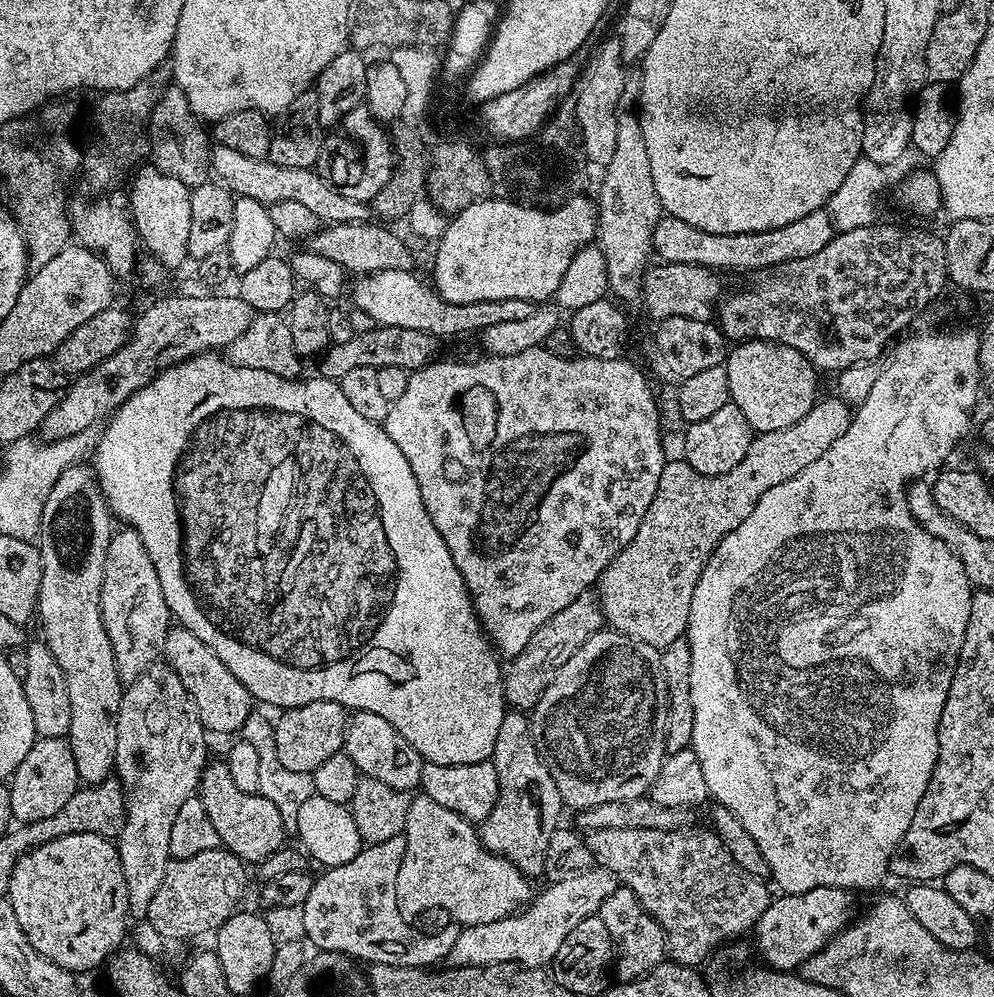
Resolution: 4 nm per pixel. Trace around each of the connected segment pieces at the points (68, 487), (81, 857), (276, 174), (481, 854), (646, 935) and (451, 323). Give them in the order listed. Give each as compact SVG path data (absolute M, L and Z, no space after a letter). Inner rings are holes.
M84 462L71 464L54 482L50 498L40 519L38 547L42 558L42 582L38 601L38 620L44 631L43 643L54 654L62 674L66 678L66 690L70 694L70 730L66 737L74 754L76 775L85 785L100 784L113 775L116 767L116 747L118 746L118 710L122 685L114 662L114 650L110 638L104 629L100 613L100 595L106 550L114 531L114 517L108 510L108 504L100 495L100 489L94 479L94 472Z
M70 834L28 849L14 866L6 898L12 903L14 918L18 918L18 926L22 926L30 946L70 973L88 972L100 963L101 967L123 945L120 943L124 940L128 895L120 854L111 839L98 834Z
M213 143L210 148L210 172L219 183L237 197L245 196L269 206L278 202L299 202L313 211L325 224L355 224L369 219L370 208L365 201L346 198L327 179L319 176L319 171L311 168L294 170L290 166L274 166L267 158L246 158L230 146Z
M423 794L412 796L402 834L406 838L406 858L402 858L402 870L398 870L396 897L398 910L406 918L416 918L412 916L420 916L423 912L441 908L442 911L449 912L457 920L453 921L460 926L494 922L503 916L519 912L534 895L534 888L528 885L531 884L529 877L519 872L503 856L497 856L495 852L484 849L473 821L464 820L454 814L454 810L446 810L446 806L438 806L434 798Z
M618 886L606 902L602 902L598 913L602 922L606 922L606 930L612 939L614 953L614 976L617 981L638 980L648 972L652 972L659 964L665 963L664 931L662 926L638 902L638 898L629 888Z
M382 270L361 275L356 285L351 285L350 296L357 309L365 311L377 325L406 327L424 331L437 338L456 336L459 332L474 332L494 326L498 322L510 322L514 318L526 318L534 308L527 300L499 300L498 302L474 302L473 304L447 304L437 294L435 287L423 284L412 270Z

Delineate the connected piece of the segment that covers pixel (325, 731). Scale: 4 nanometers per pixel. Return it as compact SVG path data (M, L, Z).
M333 700L306 702L297 708L283 709L277 716L280 717L275 717L272 737L278 762L282 762L286 770L312 773L318 766L322 766L322 762L326 762L326 758L342 751L350 712L338 702Z

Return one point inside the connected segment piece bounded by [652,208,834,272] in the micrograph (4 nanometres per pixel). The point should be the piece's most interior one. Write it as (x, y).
(676, 242)

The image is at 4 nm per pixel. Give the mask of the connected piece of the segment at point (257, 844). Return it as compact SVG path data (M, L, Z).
M209 763L200 775L198 795L214 830L218 830L221 845L245 862L259 862L274 854L285 843L286 829L278 806L270 798L254 792L243 792L230 782L227 763Z

